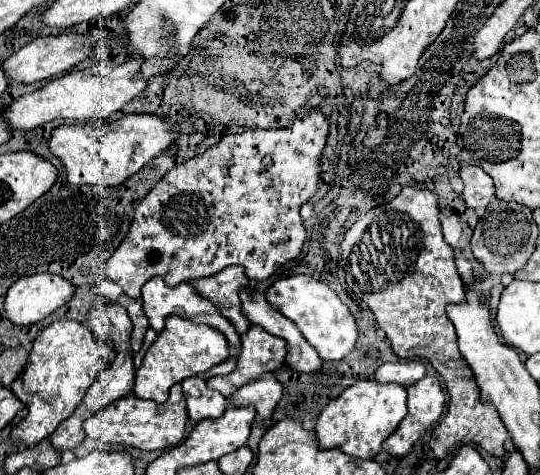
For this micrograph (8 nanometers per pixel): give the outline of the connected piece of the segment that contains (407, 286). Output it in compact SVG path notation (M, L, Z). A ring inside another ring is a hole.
M403 187L393 201L361 217L341 241L339 281L369 305L401 359L427 359L447 383L449 411L429 441L435 457L445 459L451 449L461 445L479 445L491 455L503 457L509 433L497 411L479 401L475 375L461 357L455 327L447 317L447 305L465 301L465 283L455 267L455 251L441 233L439 197L427 189Z

